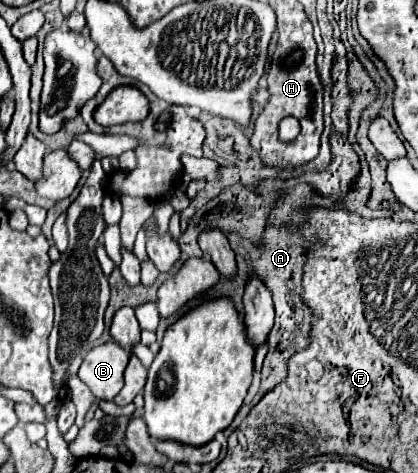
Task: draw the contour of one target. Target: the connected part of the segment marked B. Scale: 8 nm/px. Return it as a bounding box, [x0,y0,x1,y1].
[78,340,130,400]

